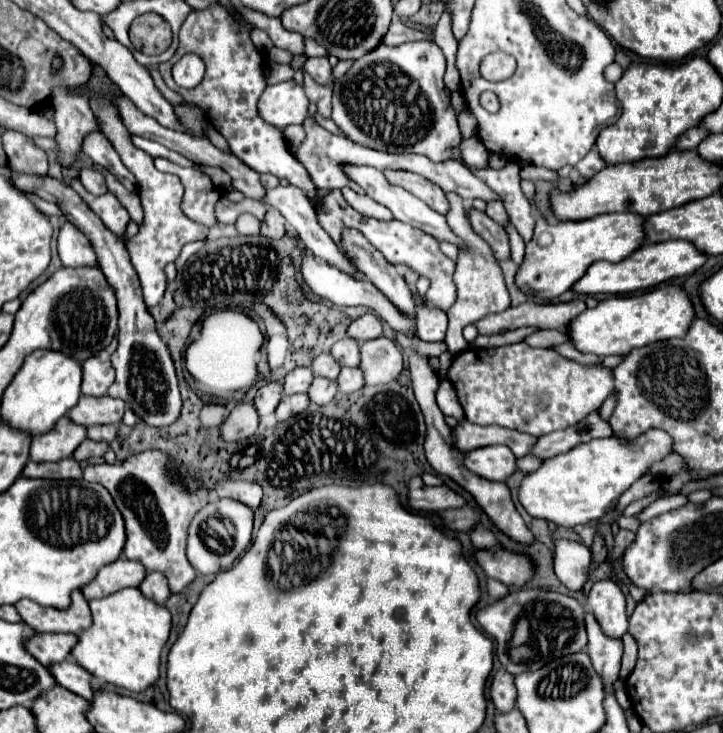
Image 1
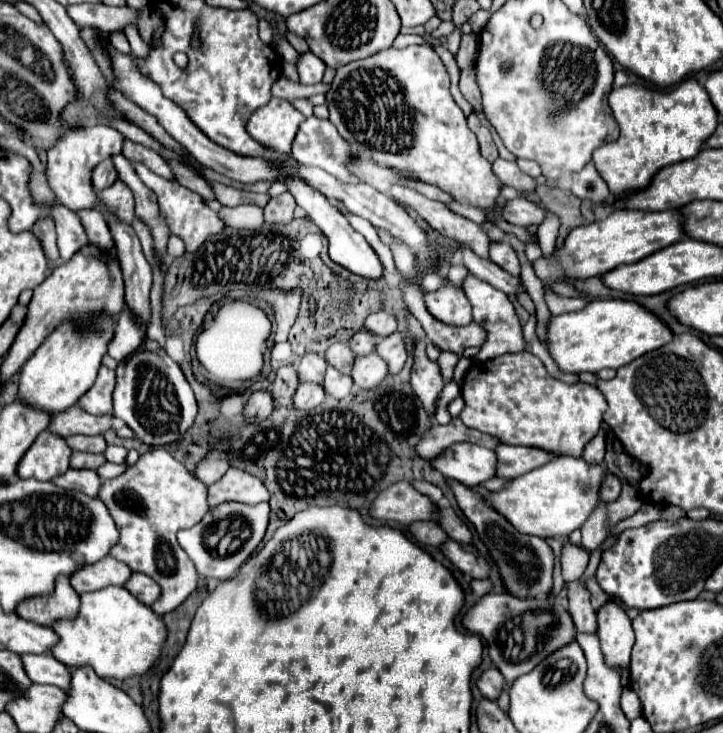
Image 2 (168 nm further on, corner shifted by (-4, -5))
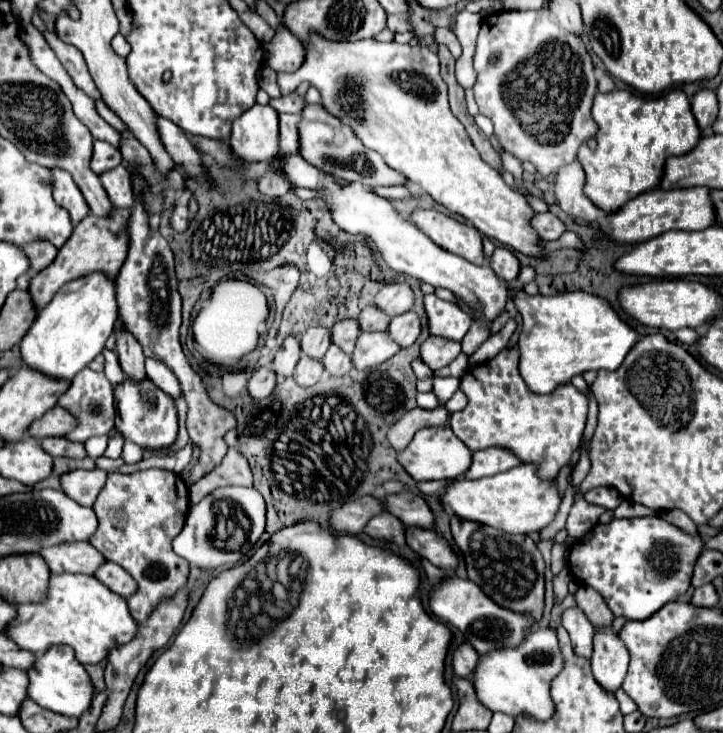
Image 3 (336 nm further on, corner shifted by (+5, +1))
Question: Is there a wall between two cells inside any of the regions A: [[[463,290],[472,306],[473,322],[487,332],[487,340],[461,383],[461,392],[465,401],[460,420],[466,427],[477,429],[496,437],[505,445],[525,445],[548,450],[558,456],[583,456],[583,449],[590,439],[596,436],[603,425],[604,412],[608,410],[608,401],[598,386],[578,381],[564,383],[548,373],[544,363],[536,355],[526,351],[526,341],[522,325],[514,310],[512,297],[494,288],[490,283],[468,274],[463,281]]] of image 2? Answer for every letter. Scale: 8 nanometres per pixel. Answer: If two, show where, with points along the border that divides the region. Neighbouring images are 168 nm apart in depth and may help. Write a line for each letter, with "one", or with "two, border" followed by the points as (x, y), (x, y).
A: two, border (525, 350), (504, 352), (485, 360), (476, 359)

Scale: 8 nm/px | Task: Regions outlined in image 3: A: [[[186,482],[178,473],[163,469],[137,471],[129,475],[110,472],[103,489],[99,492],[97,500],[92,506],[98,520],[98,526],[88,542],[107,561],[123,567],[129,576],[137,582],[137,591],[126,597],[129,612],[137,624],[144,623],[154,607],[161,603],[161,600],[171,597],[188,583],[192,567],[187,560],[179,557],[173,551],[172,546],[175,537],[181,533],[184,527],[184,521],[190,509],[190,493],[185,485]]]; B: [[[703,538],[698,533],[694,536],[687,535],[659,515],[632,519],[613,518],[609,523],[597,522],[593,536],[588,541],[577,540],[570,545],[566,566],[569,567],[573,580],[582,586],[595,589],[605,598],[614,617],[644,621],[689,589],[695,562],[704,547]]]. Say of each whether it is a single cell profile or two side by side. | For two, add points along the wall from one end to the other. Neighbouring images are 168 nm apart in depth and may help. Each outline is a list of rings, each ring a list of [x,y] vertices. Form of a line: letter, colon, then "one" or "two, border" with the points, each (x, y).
A: one
B: one

